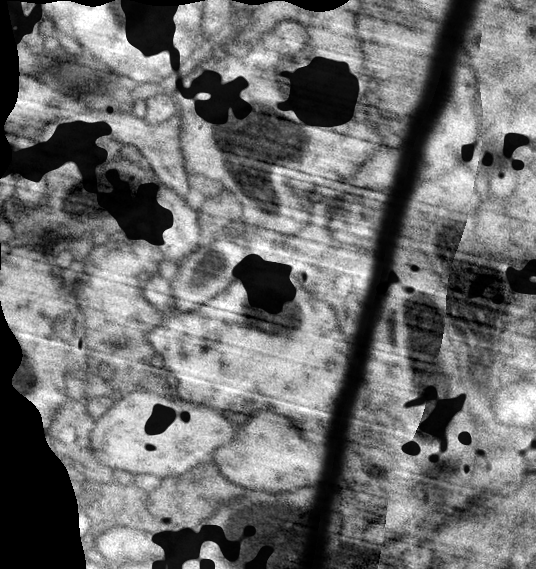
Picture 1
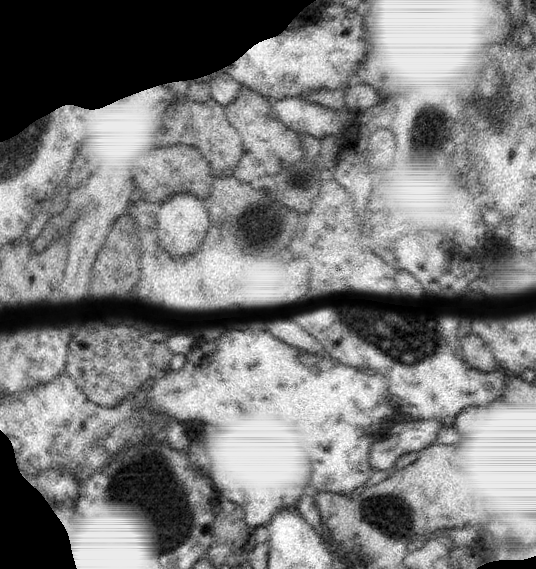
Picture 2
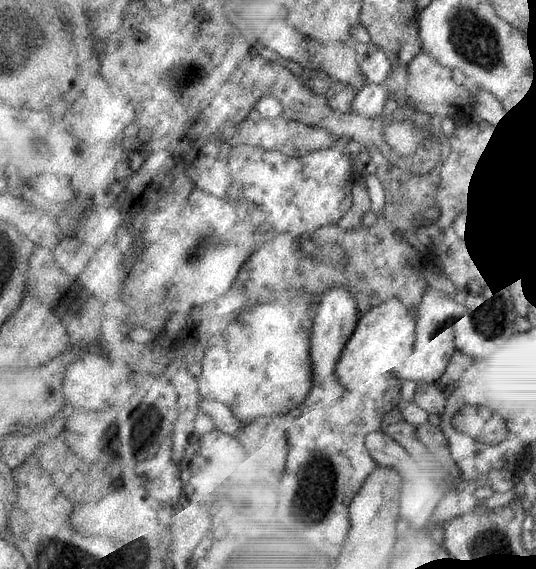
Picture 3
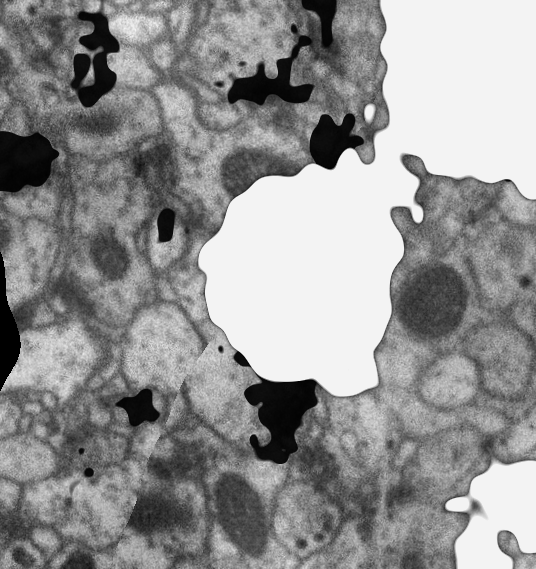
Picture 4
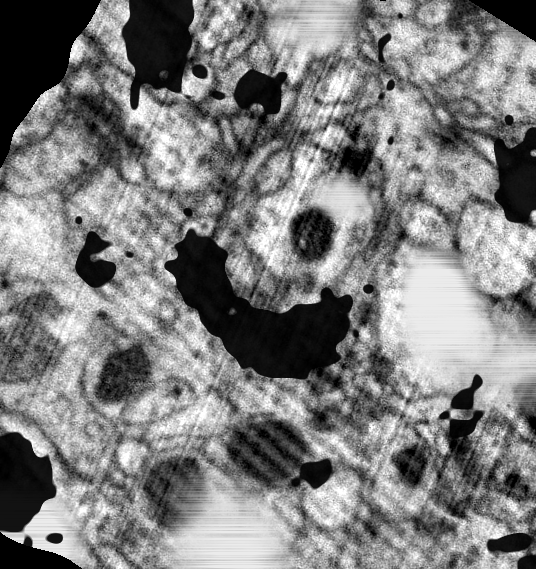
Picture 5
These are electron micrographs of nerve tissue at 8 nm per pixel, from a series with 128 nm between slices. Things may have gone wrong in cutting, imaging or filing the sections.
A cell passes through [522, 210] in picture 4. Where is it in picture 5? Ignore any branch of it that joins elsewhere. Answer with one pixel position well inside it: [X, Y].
[132, 455]

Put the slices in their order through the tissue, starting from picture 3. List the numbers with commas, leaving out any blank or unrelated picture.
3, 5, 4, 2, 1

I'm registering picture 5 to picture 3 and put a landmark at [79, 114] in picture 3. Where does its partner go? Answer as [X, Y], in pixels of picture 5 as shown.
[122, 327]

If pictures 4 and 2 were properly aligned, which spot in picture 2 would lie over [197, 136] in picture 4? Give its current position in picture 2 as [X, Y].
[469, 378]

